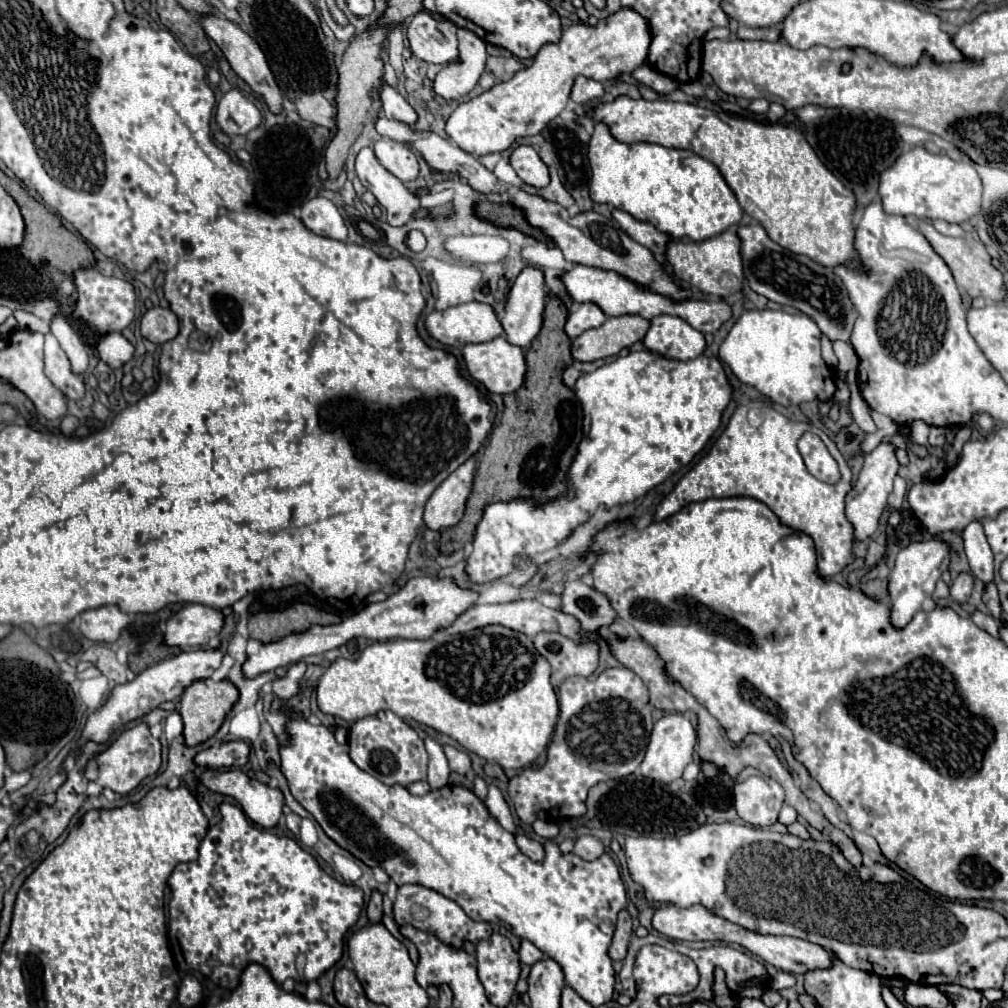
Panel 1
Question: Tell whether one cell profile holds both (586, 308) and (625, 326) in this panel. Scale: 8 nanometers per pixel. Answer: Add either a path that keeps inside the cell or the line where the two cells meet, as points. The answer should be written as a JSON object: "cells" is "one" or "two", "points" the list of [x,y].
{"cells":"two","points":[[572,340],[575,340],[581,333],[589,329],[600,327],[608,318]]}

